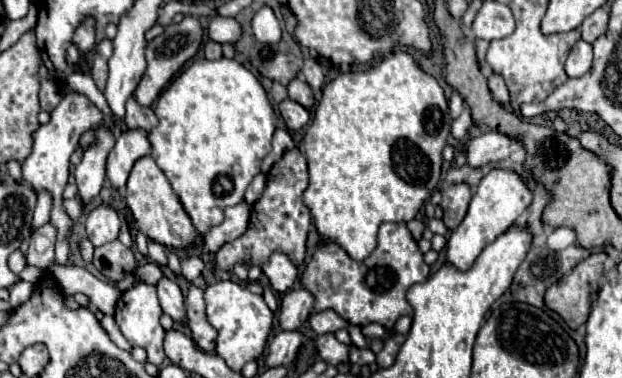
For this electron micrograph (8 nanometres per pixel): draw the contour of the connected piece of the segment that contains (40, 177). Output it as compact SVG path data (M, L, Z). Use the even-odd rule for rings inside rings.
M65 94L61 104L51 112L51 122L45 126L39 126L39 130L33 134L33 152L31 156L23 162L23 180L35 190L47 190L51 194L53 200L53 208L51 208L51 226L55 226L57 230L57 244L55 244L55 262L57 264L65 264L67 256L69 256L69 238L71 238L71 218L67 218L67 214L63 214L63 190L67 186L67 178L69 178L69 158L71 154L79 148L79 136L93 128L99 126L101 122L101 110L97 106L91 104L91 100L83 94Z

